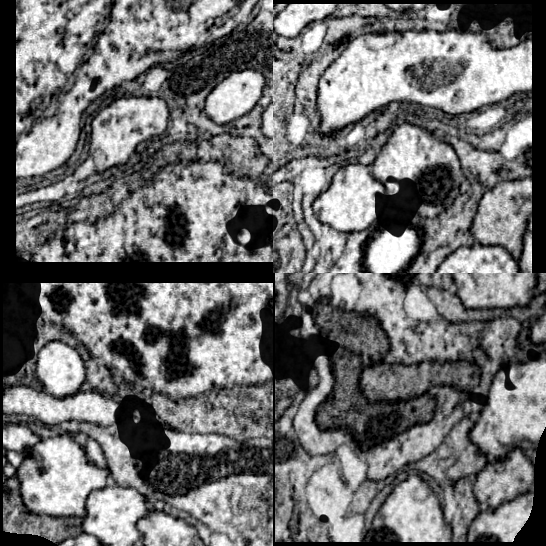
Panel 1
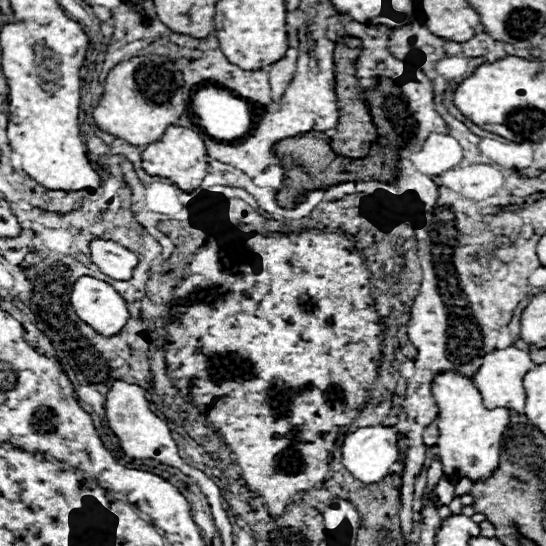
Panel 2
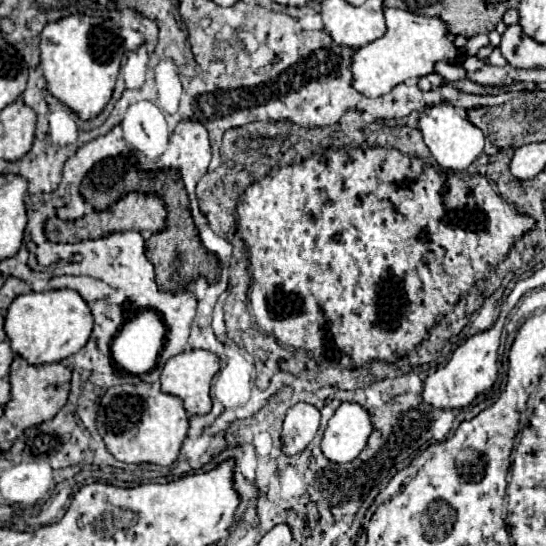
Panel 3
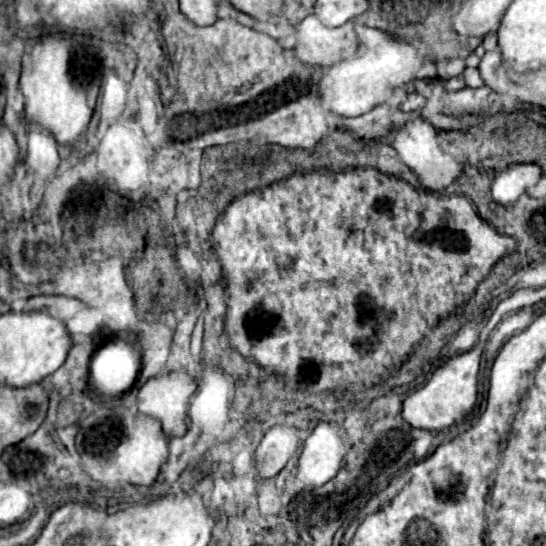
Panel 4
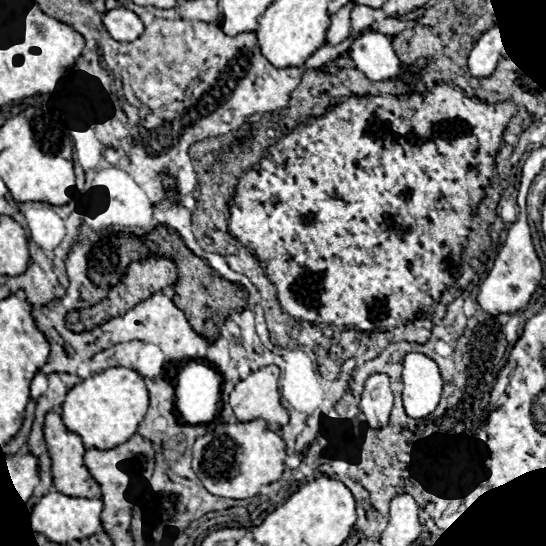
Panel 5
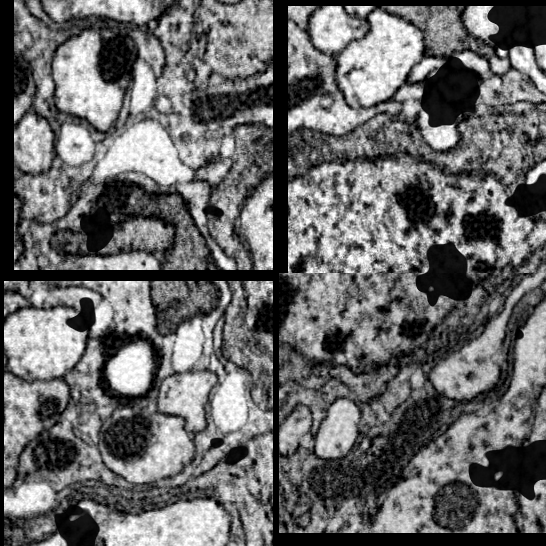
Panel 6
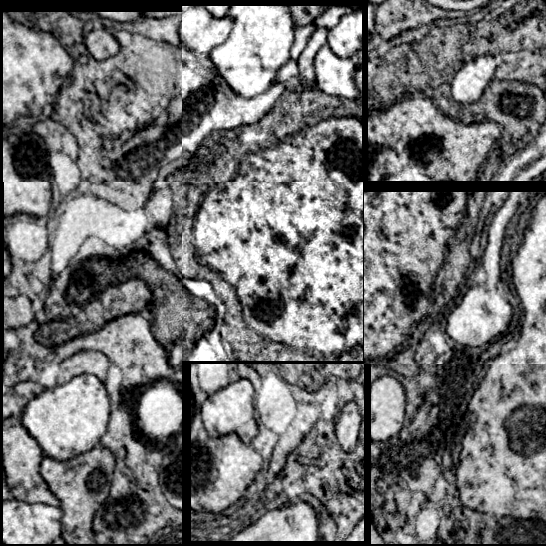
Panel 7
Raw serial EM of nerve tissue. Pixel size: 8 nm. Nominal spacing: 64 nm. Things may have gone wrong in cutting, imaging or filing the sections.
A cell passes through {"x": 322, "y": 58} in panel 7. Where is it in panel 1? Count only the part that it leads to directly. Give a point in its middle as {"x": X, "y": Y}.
{"x": 59, "y": 365}

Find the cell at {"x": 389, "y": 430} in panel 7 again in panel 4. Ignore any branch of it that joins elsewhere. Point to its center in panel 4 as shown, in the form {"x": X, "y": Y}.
{"x": 324, "y": 449}

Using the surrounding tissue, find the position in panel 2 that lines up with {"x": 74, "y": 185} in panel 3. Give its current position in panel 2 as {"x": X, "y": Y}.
{"x": 383, "y": 69}

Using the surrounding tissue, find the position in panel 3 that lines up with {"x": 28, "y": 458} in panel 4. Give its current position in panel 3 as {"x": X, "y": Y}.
{"x": 49, "y": 440}

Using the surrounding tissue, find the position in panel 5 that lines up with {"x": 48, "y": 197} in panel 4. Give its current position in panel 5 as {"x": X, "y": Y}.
{"x": 67, "y": 257}

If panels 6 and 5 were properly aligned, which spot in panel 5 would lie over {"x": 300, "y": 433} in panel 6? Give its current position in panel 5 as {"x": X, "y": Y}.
{"x": 384, "y": 408}

